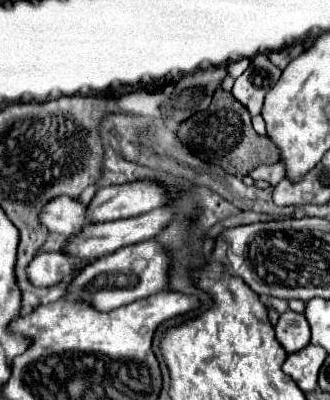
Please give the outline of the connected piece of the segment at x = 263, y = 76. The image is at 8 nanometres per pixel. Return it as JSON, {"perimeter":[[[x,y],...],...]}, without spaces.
{"perimeter":[[[257,54],[251,60],[251,66],[235,80],[233,84],[233,96],[253,114],[261,114],[263,98],[271,90],[271,86],[277,84],[281,76],[281,70],[271,64],[267,54]]]}

